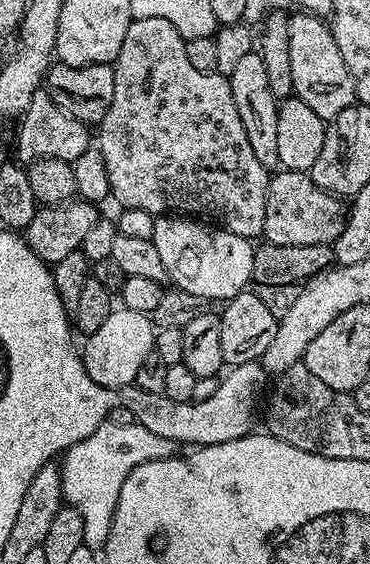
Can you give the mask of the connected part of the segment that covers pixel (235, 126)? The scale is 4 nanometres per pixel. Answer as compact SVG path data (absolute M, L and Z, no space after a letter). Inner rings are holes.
M159 17L134 19L127 29L127 37L123 37L123 49L119 49L119 57L113 72L115 73L115 97L111 97L111 109L107 109L107 113L99 124L99 130L101 130L99 150L105 166L103 179L104 182L109 182L109 191L113 194L114 201L121 203L122 208L145 210L156 217L166 213L184 213L189 217L200 217L202 220L212 221L218 228L242 235L244 239L256 240L256 235L258 238L263 232L263 217L271 175L266 167L259 165L255 153L251 150L251 141L247 141L247 129L243 129L239 109L235 109L235 97L231 93L228 78L212 71L200 71L193 68L191 61L187 61L185 40L177 32L175 25L171 25L171 21L163 21Z

